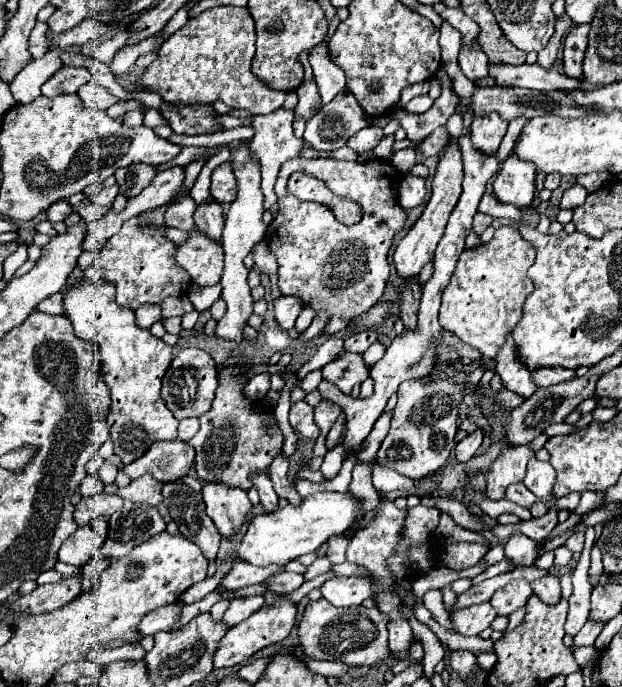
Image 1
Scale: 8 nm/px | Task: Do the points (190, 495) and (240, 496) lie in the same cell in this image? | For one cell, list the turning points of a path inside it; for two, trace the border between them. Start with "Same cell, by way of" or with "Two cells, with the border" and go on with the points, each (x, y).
Two cells, with the border (202, 483), (202, 497), (206, 506), (205, 512), (213, 520), (222, 537)

